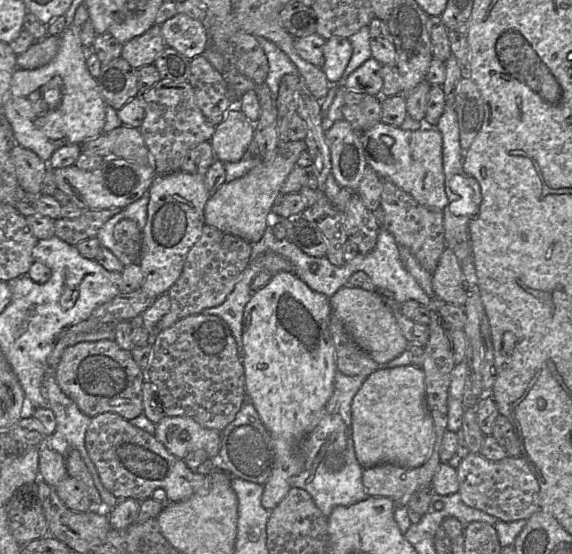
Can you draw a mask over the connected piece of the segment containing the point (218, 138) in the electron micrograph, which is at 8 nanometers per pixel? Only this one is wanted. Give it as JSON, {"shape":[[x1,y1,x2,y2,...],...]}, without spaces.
{"shape":[[233,106,215,126,210,143,222,162,239,161,254,138,255,126,238,106]]}

